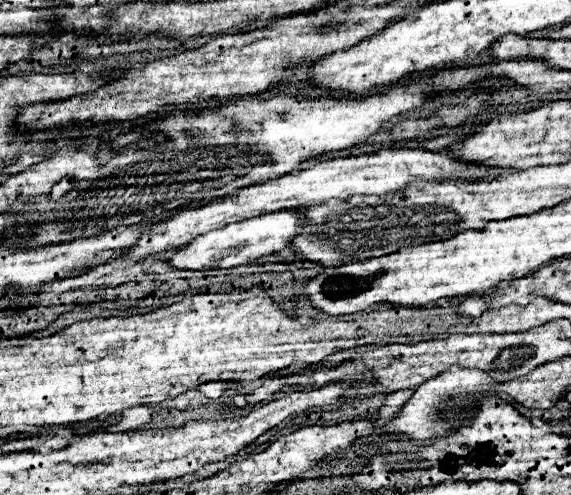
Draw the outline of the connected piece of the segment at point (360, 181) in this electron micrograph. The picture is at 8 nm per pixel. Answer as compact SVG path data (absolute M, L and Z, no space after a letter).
M389 148L389 150L377 150L369 156L351 156L351 158L337 158L319 162L313 168L301 170L297 174L285 174L275 180L267 180L263 184L253 184L247 188L241 188L235 196L225 196L211 200L199 208L189 208L179 212L177 216L169 218L167 222L161 222L157 228L153 228L147 236L143 236L129 252L133 258L145 258L149 254L165 252L177 246L189 244L195 236L223 228L231 222L239 222L245 218L253 218L265 212L275 210L293 210L309 204L319 204L331 198L345 200L355 194L375 194L375 196L387 196L393 192L401 192L409 186L409 180L421 178L421 180L495 180L501 176L501 168L489 168L481 164L471 164L463 160L455 160L443 152L429 152L429 150L411 150L411 148Z

